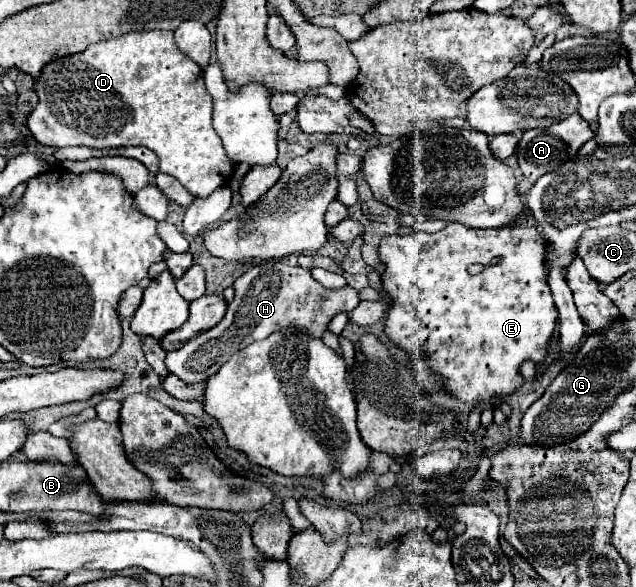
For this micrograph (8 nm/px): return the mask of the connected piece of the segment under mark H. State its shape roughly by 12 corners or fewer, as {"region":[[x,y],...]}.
{"region":[[259,263],[233,283],[211,331],[169,351],[183,383],[213,377],[235,351],[301,327],[321,339],[359,293],[309,269]]}

